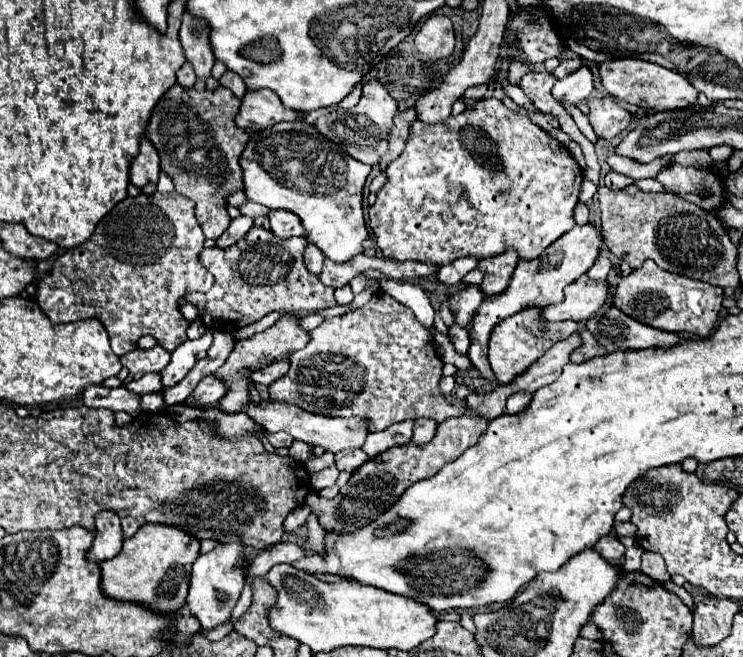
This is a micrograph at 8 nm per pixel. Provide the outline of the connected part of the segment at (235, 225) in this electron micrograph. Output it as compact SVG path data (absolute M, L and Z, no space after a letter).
M240 215L240 217L232 219L232 223L228 225L228 229L218 237L216 245L222 247L222 249L234 245L238 239L242 239L242 237L248 233L248 229L250 229L252 225L254 225L254 219L252 219L252 217L244 217L244 215Z

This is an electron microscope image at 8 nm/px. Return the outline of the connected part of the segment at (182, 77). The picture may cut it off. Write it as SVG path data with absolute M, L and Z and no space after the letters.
M186 61L186 63L180 67L180 71L176 73L176 77L178 77L178 81L180 81L180 85L182 85L182 87L186 87L186 89L194 87L196 75L194 75L194 69L192 69L192 65L188 65L188 61Z

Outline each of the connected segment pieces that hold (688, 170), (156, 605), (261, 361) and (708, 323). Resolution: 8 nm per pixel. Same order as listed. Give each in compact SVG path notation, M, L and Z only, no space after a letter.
M672 165L656 177L666 191L700 205L704 211L716 211L724 203L722 181L710 169Z
M142 525L134 537L124 541L120 553L100 563L102 591L106 597L118 601L130 601L152 609L160 615L176 615L184 603L190 583L190 571L198 559L200 541L188 537L186 531L168 525Z
M284 313L272 327L268 327L266 331L262 333L256 333L254 337L246 339L246 341L238 341L234 351L230 353L230 357L226 359L226 363L216 371L216 377L220 377L226 387L228 387L228 393L220 399L220 405L228 411L228 413L238 413L244 409L244 405L248 405L250 401L250 395L248 395L248 379L252 375L252 371L260 369L260 367L266 367L274 361L280 361L280 359L288 359L294 351L300 351L308 345L310 341L310 335L308 331L304 331L300 327L300 317L296 315L290 315L290 313Z
M644 261L642 267L638 267L620 281L612 305L624 311L628 317L654 329L686 333L694 337L708 337L718 319L722 299L724 289L720 287L706 285L676 273L668 273L660 269L654 261Z

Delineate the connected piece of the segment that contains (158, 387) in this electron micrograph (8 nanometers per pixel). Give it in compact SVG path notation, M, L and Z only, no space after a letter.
M146 373L140 379L132 379L124 385L129 391L139 395L163 390L160 373Z

